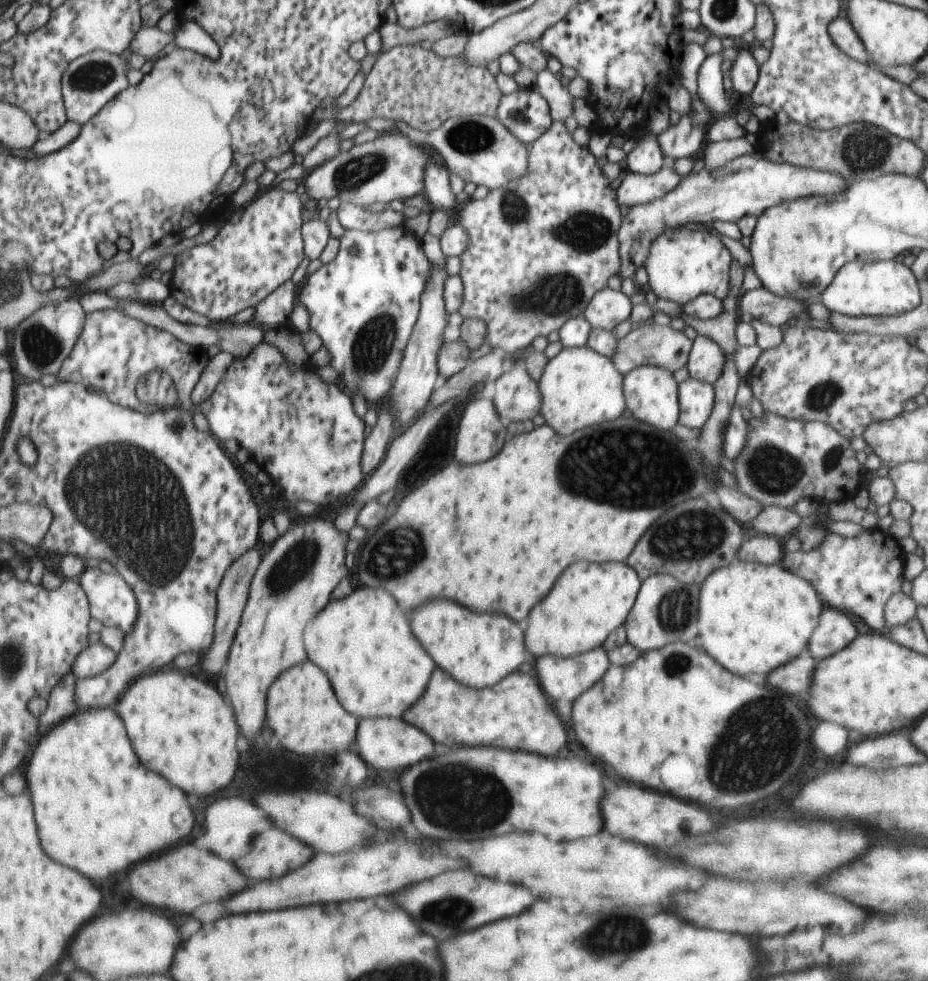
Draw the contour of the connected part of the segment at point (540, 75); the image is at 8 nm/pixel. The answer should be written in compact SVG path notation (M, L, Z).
M546 68L536 72L536 91L549 106L552 121L563 122L573 112L573 96L562 86L555 75Z

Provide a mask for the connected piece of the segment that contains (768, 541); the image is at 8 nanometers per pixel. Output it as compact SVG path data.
M754 534L741 544L739 561L754 562L764 565L780 564L782 561L783 541L769 535Z

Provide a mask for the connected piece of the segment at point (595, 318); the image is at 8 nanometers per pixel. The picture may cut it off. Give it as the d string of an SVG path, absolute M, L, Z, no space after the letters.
M605 288L592 296L592 300L589 300L588 306L585 307L583 317L590 327L612 331L619 322L629 318L631 310L628 296L619 290L615 292Z

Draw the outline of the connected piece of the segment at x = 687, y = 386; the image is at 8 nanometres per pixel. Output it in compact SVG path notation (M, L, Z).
M691 379L680 384L680 420L685 428L701 428L715 406L715 389L712 384Z

